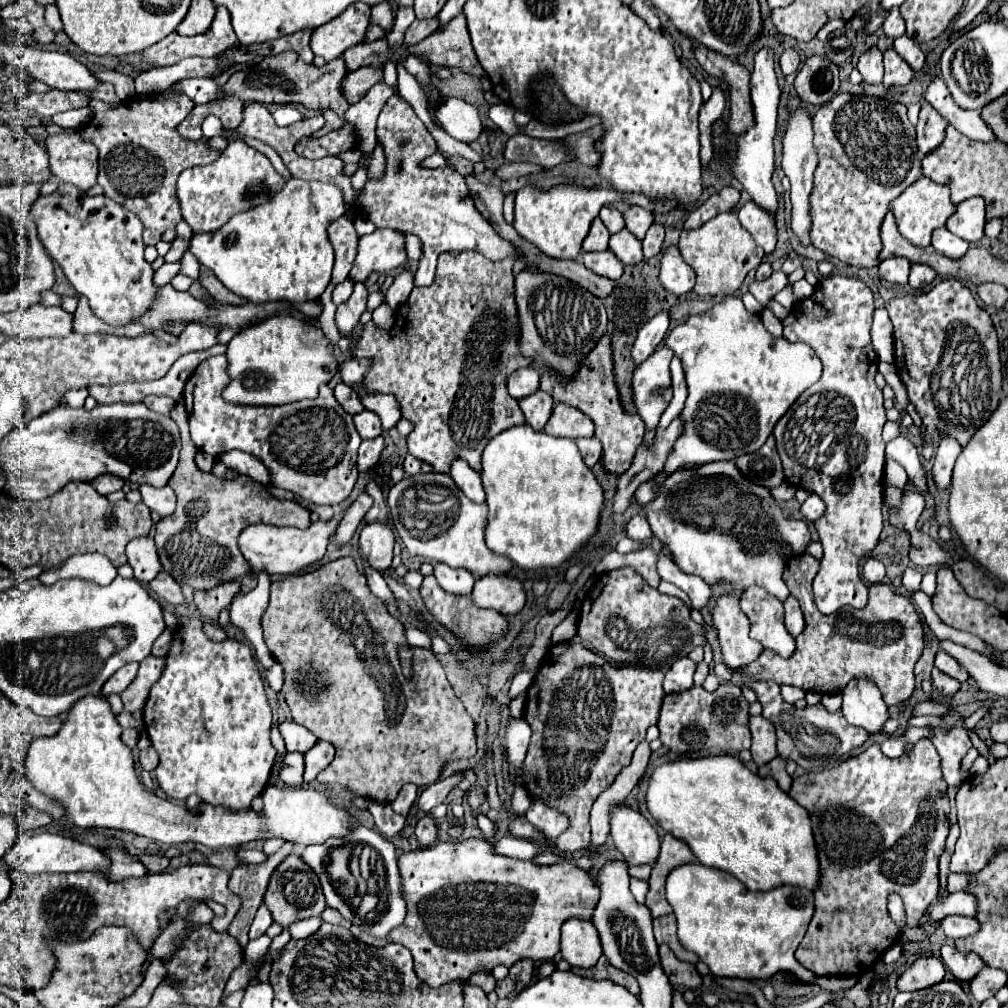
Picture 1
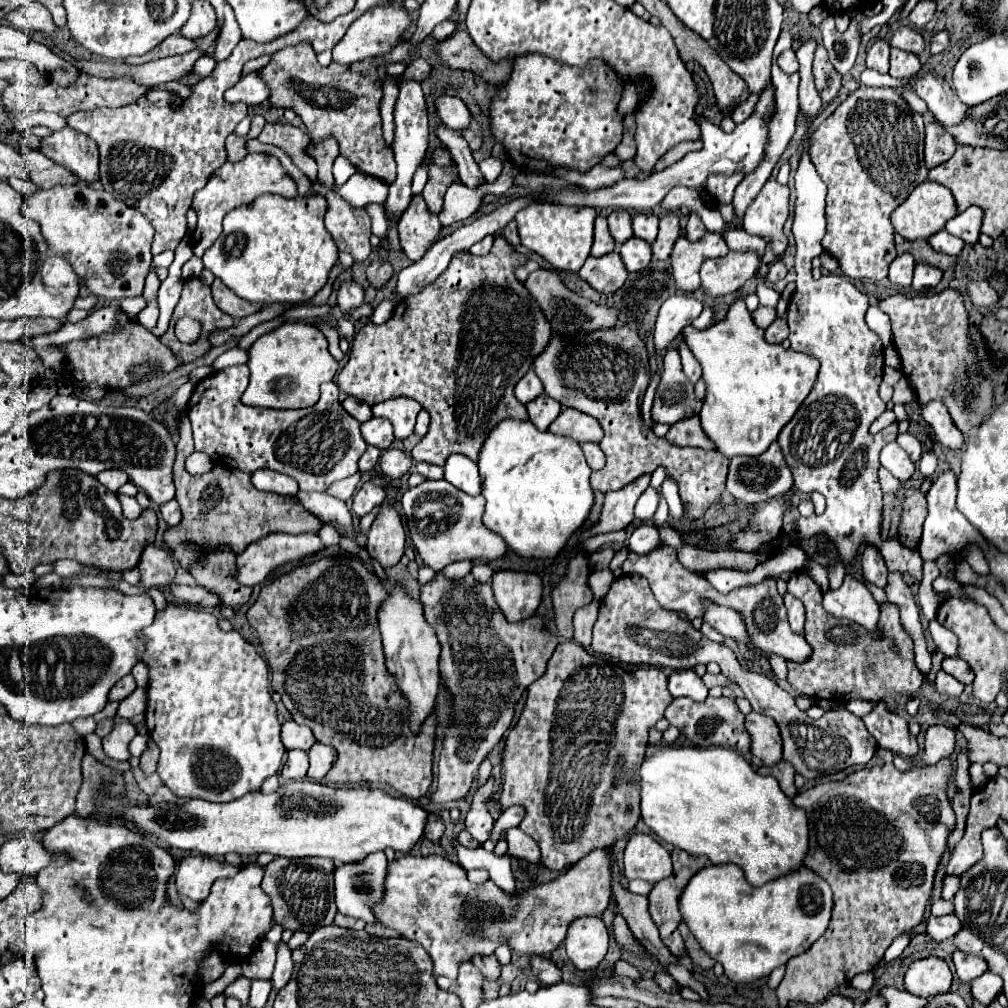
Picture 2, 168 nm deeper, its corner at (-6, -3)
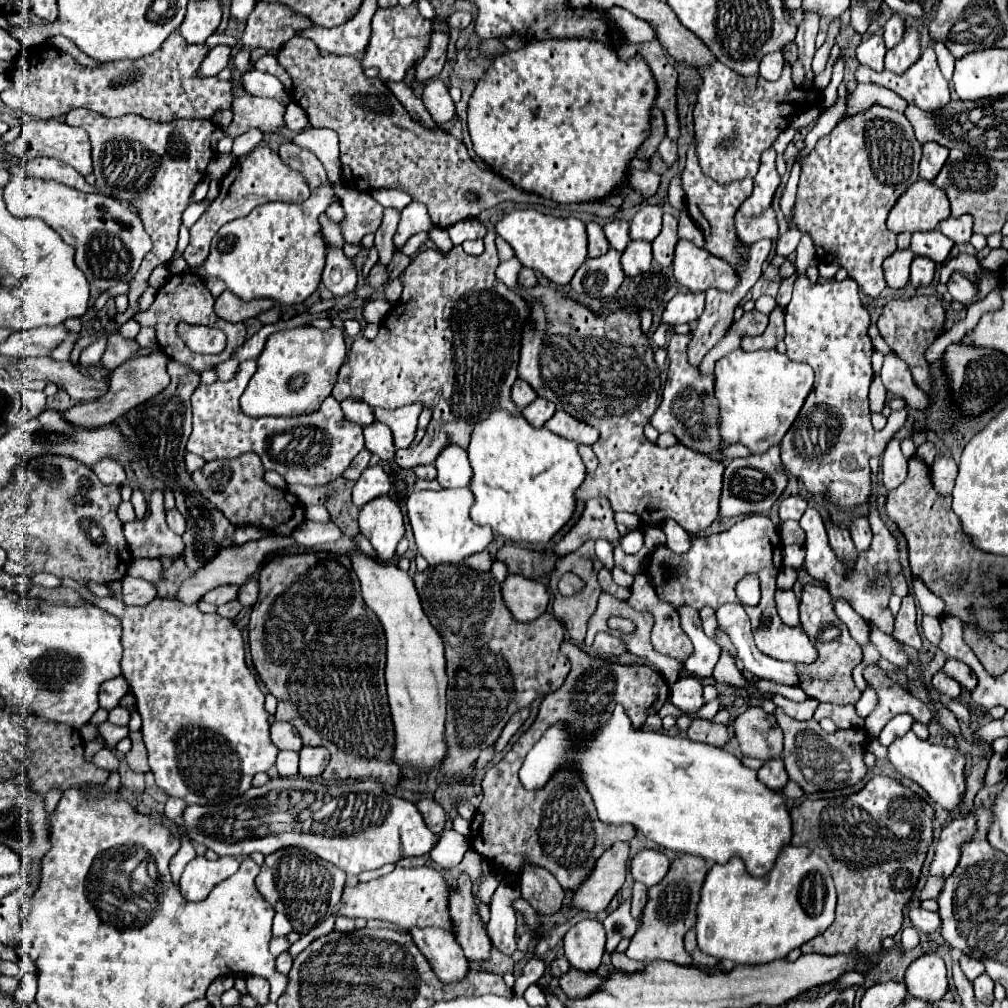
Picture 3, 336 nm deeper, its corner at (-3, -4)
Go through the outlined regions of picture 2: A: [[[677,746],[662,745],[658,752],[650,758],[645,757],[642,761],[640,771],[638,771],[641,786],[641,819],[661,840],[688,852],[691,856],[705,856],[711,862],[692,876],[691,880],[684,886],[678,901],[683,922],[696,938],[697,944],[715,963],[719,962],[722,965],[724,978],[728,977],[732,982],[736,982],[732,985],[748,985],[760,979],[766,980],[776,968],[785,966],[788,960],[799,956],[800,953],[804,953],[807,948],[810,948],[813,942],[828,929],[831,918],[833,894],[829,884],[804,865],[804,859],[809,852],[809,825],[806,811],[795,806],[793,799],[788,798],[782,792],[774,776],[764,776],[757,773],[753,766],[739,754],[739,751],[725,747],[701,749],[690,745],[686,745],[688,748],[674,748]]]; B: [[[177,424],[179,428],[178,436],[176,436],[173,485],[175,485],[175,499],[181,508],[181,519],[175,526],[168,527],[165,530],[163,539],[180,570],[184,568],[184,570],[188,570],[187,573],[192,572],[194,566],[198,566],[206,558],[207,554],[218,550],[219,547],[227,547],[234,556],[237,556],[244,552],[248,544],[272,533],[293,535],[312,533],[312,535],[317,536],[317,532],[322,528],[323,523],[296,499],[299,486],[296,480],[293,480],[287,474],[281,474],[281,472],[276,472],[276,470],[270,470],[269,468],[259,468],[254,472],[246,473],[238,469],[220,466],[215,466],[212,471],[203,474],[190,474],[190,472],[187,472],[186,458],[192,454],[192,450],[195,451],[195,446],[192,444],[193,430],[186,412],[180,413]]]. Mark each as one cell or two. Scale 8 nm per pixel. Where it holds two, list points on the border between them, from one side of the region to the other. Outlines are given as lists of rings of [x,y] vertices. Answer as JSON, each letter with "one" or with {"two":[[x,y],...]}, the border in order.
{"A":{"two":[[711,864],[734,863],[742,870],[745,879],[755,887],[803,865]]},"B":{"two":[[250,473],[250,481],[258,489],[295,496]]}}

